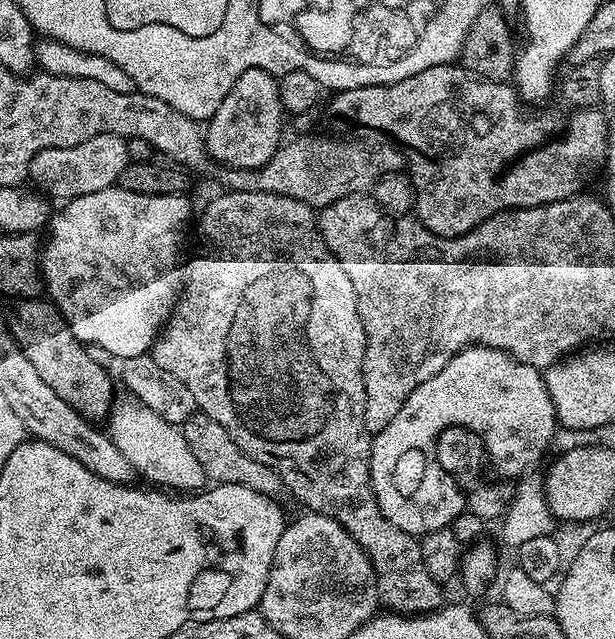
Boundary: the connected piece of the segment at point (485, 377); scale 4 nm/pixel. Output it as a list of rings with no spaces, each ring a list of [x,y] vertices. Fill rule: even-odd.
[[[471,345],[468,349],[462,349],[458,354],[451,359],[444,367],[444,371],[440,371],[436,375],[432,375],[432,379],[428,379],[428,383],[420,383],[408,395],[406,402],[400,407],[400,411],[396,411],[396,419],[392,419],[392,423],[388,423],[388,427],[384,427],[384,431],[373,434],[372,444],[370,447],[370,486],[374,489],[374,494],[378,500],[378,506],[384,516],[392,523],[396,523],[396,527],[400,527],[400,531],[408,531],[415,535],[425,535],[432,531],[440,531],[445,529],[456,519],[456,515],[460,515],[467,508],[468,501],[464,496],[459,482],[449,473],[444,471],[444,467],[440,467],[440,463],[436,459],[436,443],[438,437],[445,431],[449,425],[466,425],[474,423],[470,421],[506,421],[506,429],[502,429],[499,433],[494,433],[488,437],[488,457],[494,460],[494,465],[503,473],[503,478],[518,479],[523,475],[529,474],[530,469],[542,456],[546,453],[546,448],[549,447],[550,441],[555,440],[556,426],[558,425],[558,416],[554,414],[554,404],[548,395],[548,387],[546,386],[546,378],[539,370],[532,368],[530,365],[525,365],[510,356],[509,353],[500,351],[499,349],[489,349],[486,345]]]

